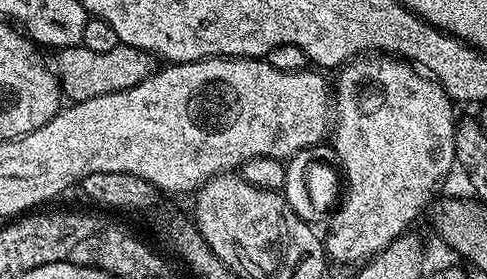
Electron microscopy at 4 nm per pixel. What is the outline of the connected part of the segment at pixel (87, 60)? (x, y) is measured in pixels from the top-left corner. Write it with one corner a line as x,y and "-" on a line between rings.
119,44
116,50
104,50
104,54
96,54
96,50
81,46
63,48
55,56
58,57
52,60
52,68
57,75
63,97
70,102
128,90
147,80
156,71
155,57
144,50
129,48
127,44

